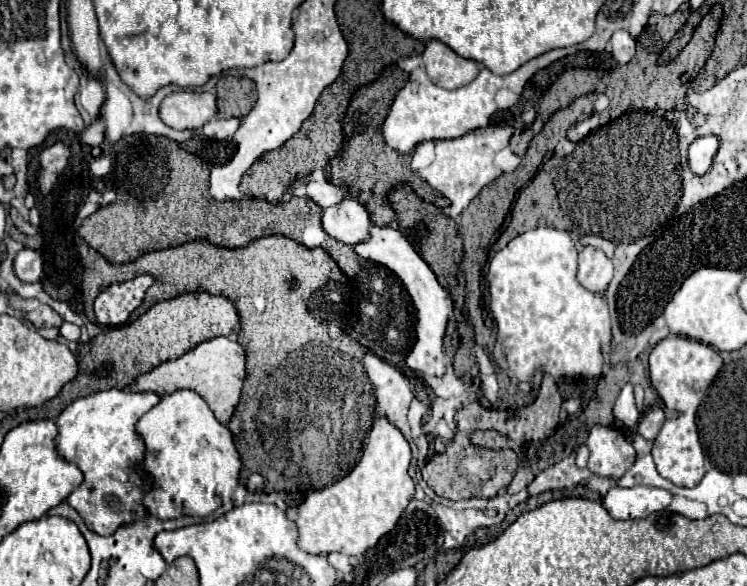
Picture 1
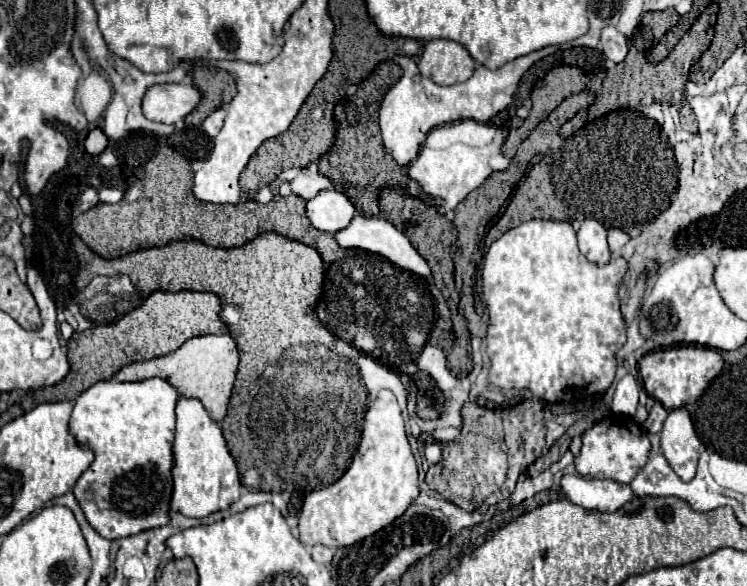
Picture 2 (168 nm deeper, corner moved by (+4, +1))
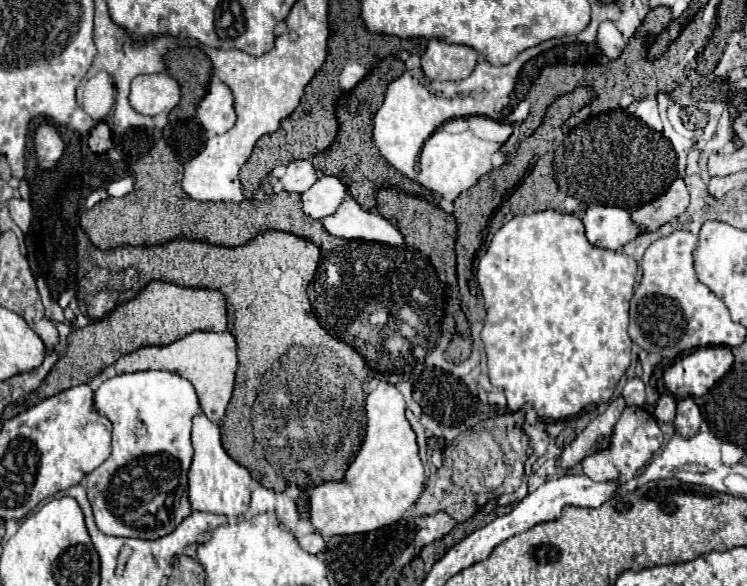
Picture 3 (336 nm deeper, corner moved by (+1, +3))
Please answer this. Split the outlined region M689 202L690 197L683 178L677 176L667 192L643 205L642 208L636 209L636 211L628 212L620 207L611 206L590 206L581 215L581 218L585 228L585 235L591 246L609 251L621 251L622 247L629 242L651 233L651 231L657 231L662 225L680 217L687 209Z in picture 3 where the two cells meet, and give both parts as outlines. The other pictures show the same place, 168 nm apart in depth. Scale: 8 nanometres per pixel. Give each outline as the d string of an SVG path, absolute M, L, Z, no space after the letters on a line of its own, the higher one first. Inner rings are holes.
M677 176L671 183L670 189L662 196L630 212L633 224L638 227L638 236L657 231L662 225L680 217L689 202L690 197L683 178Z
M590 206L581 218L593 247L621 251L624 245L639 239L638 227L633 224L630 212L620 207Z

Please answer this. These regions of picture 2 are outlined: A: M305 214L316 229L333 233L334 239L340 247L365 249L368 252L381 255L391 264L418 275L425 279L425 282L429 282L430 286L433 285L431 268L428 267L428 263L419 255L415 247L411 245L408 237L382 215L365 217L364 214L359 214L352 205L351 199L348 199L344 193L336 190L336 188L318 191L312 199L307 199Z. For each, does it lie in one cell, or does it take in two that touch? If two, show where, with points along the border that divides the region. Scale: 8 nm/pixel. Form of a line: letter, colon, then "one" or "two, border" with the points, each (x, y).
A: two, border (357, 213), (346, 226), (333, 234)

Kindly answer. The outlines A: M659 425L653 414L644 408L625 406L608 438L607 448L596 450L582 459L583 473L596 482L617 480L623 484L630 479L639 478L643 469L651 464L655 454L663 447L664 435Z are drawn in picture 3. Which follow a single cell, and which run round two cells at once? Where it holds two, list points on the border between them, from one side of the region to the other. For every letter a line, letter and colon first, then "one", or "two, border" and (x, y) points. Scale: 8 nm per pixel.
A: one

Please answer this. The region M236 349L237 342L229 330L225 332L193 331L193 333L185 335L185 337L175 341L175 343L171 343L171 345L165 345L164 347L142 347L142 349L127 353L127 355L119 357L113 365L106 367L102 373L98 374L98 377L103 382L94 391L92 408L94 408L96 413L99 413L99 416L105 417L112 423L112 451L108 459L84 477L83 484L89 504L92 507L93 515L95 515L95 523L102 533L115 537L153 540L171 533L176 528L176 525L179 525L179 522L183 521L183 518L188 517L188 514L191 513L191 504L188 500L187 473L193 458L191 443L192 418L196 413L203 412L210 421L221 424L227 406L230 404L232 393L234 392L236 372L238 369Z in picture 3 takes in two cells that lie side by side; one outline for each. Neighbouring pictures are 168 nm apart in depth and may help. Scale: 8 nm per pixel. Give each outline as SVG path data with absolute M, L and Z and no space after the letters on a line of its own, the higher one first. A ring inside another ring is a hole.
M229 330L225 332L193 331L189 335L164 347L150 346L137 349L119 357L113 365L106 367L98 377L103 381L123 375L148 370L177 373L190 381L195 388L201 410L210 421L221 424L230 404L238 369L237 342Z
M169 371L124 373L103 381L94 391L92 408L112 423L112 451L83 484L95 523L105 535L153 540L171 533L191 513L188 469L193 458L192 418L202 412L190 381Z

